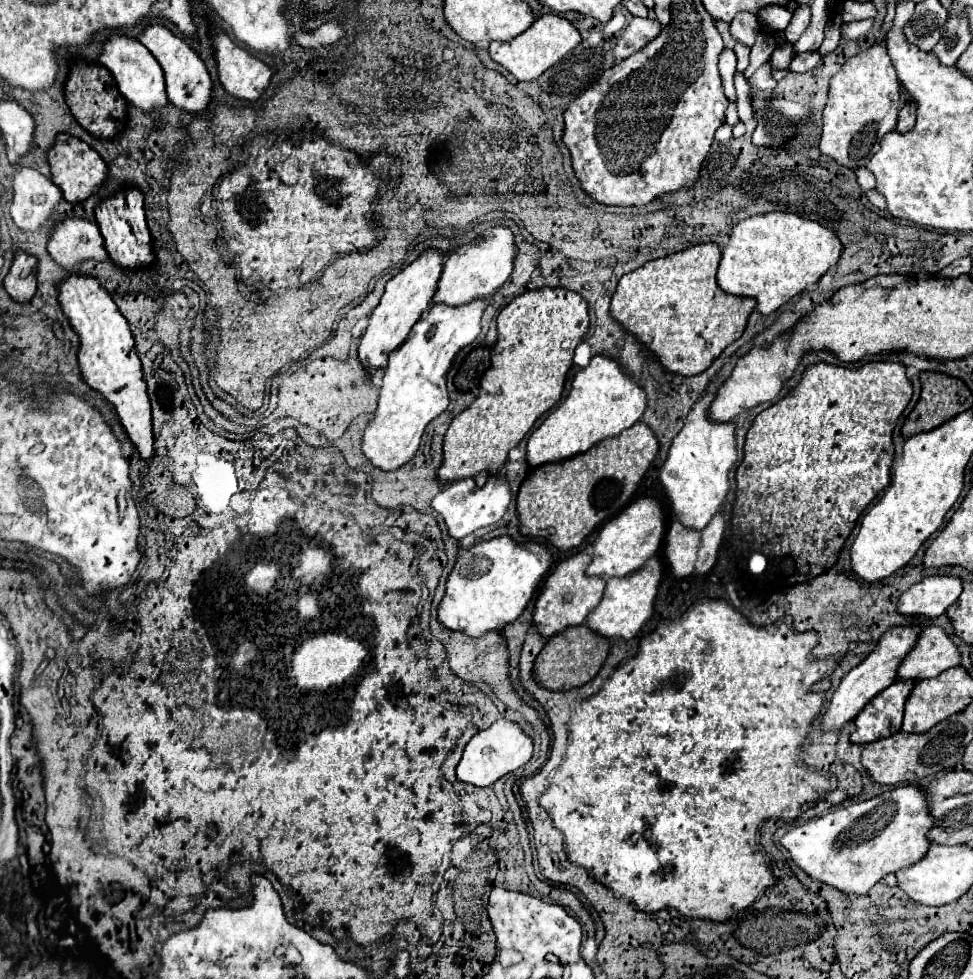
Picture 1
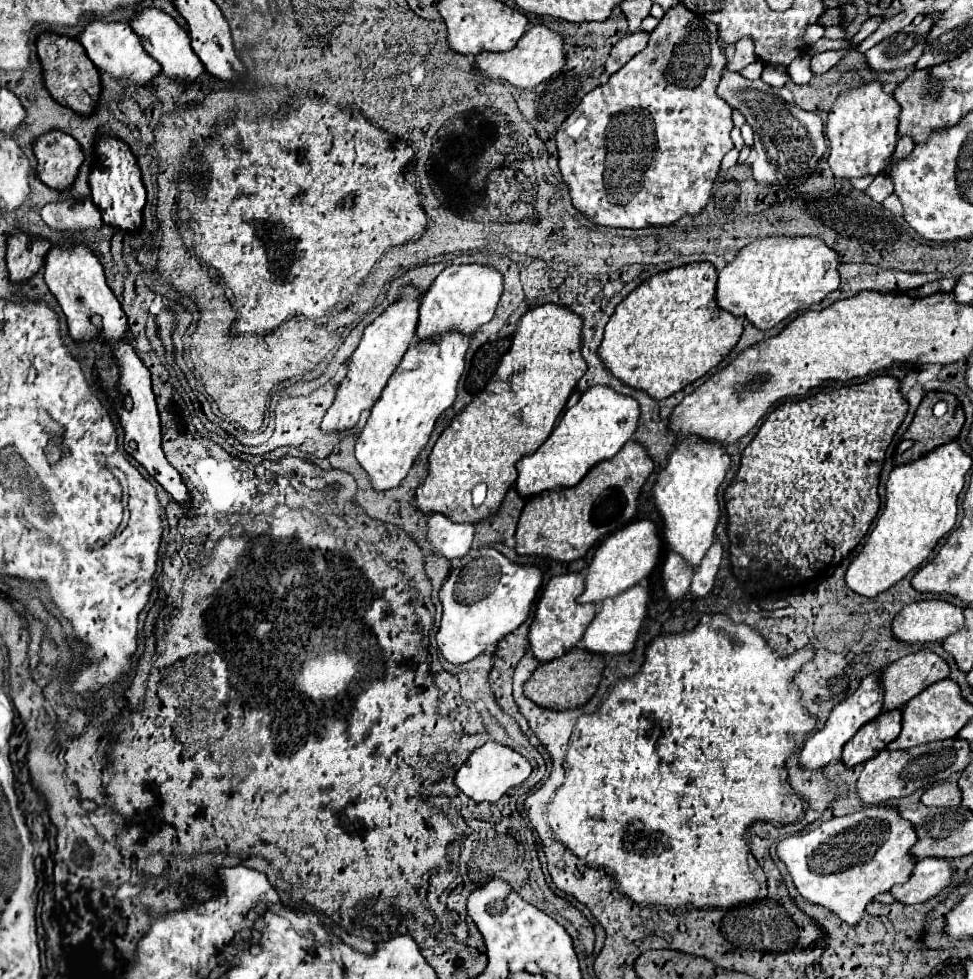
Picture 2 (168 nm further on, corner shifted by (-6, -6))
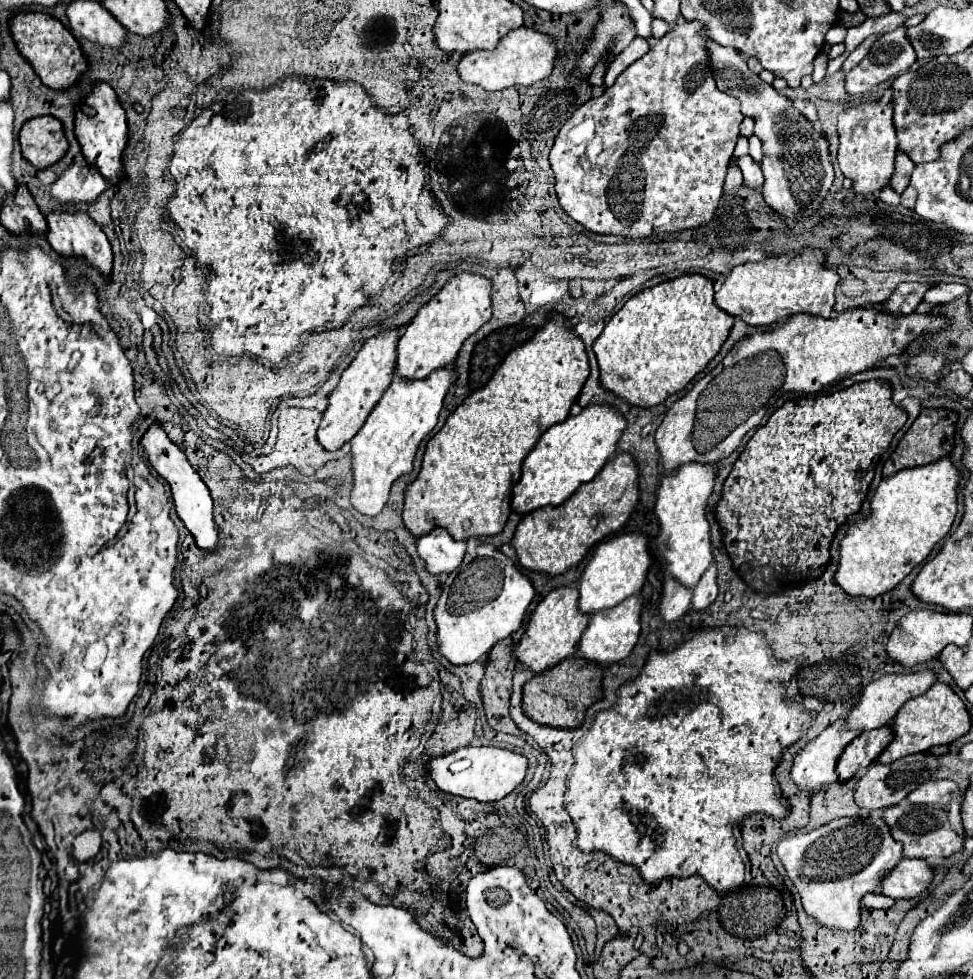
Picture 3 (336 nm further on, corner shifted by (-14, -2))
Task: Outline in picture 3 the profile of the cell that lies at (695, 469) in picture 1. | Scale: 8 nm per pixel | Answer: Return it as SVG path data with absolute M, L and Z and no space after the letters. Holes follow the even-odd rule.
M688 463L664 475L658 487L658 501L654 511L660 523L660 535L654 539L654 545L666 559L670 575L674 575L686 587L694 587L712 563L710 523L706 519L706 505L714 491L716 475L716 465Z

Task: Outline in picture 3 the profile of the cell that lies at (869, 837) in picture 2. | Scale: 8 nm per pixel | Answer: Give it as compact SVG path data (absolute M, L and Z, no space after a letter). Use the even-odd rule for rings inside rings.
M842 817L834 819L810 833L798 833L778 843L778 857L786 867L788 877L794 881L806 913L818 923L832 929L852 931L860 925L862 897L866 893L882 893L884 877L904 859L902 845L892 837L890 827L882 817Z

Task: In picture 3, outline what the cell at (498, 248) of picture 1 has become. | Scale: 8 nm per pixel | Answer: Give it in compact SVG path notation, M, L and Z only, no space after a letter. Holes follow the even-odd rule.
M458 273L448 279L448 283L416 313L416 317L410 321L410 325L402 331L402 337L398 341L398 361L396 361L396 373L402 379L422 379L434 369L446 367L452 363L462 347L462 343L476 333L484 323L488 323L492 317L492 281L478 273Z

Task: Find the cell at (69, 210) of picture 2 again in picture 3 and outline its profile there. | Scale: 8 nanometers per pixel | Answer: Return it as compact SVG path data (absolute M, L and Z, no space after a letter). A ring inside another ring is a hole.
M72 165L62 177L58 177L52 185L52 197L58 203L94 203L106 189L106 181L96 169L84 167L78 169Z

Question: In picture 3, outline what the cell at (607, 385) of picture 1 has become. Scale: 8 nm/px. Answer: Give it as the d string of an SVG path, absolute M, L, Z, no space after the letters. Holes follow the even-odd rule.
M586 405L578 415L570 415L562 425L550 427L524 459L522 477L512 489L512 509L530 513L546 505L564 503L582 483L592 481L604 463L616 453L618 441L626 431L628 421L614 405Z

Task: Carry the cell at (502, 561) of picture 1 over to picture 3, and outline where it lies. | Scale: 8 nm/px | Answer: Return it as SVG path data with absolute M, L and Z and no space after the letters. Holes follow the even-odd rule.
M492 543L468 551L458 569L442 583L442 595L434 609L440 653L454 665L468 665L486 657L494 643L520 629L534 593L532 581Z

